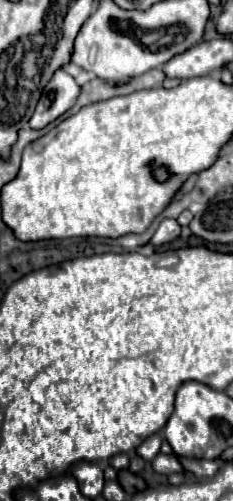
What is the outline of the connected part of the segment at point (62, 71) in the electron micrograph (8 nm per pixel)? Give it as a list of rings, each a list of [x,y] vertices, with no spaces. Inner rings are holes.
[[[59,67],[51,77],[51,81],[45,85],[41,99],[37,103],[37,109],[29,119],[29,125],[33,129],[43,129],[59,115],[69,111],[75,105],[79,93],[81,93],[81,87],[75,81],[75,77],[71,77],[65,67]]]

